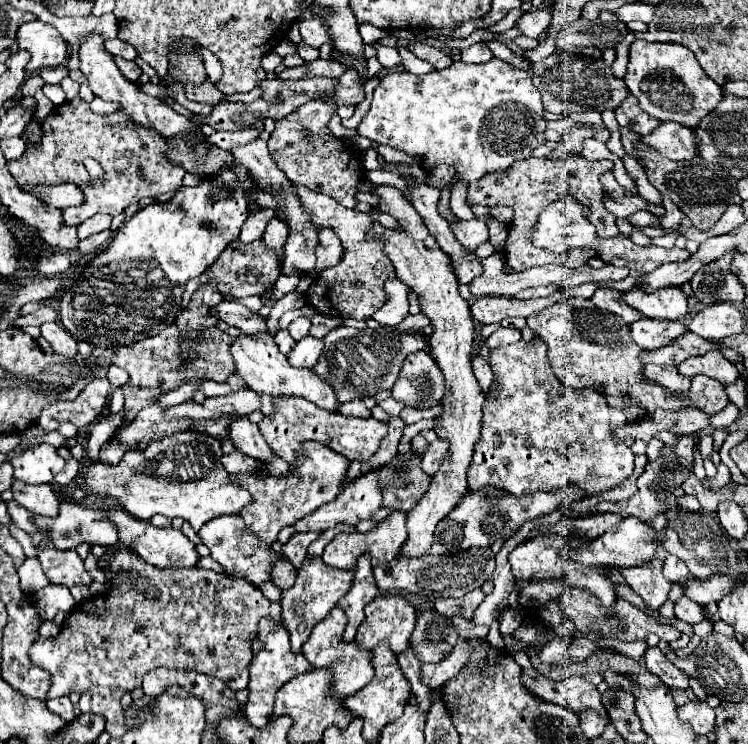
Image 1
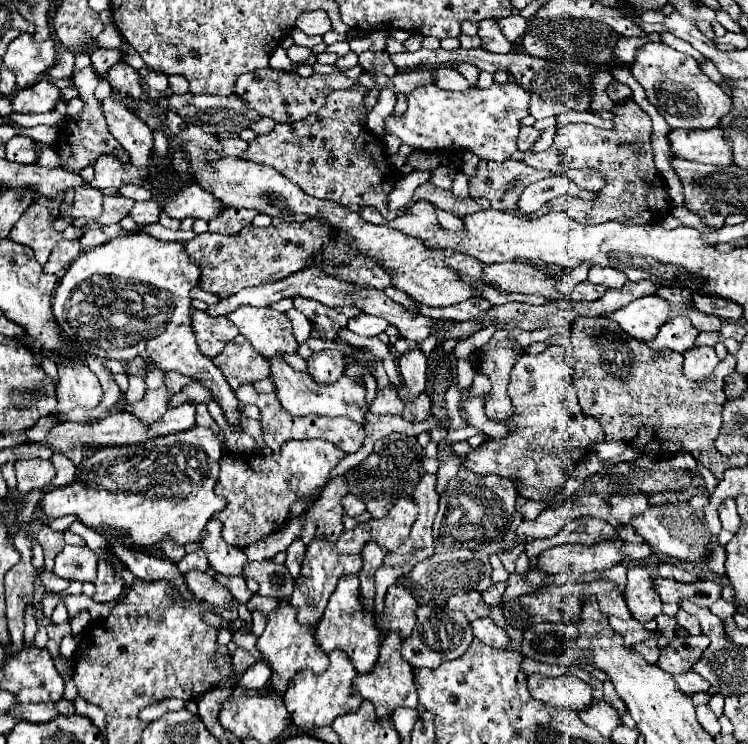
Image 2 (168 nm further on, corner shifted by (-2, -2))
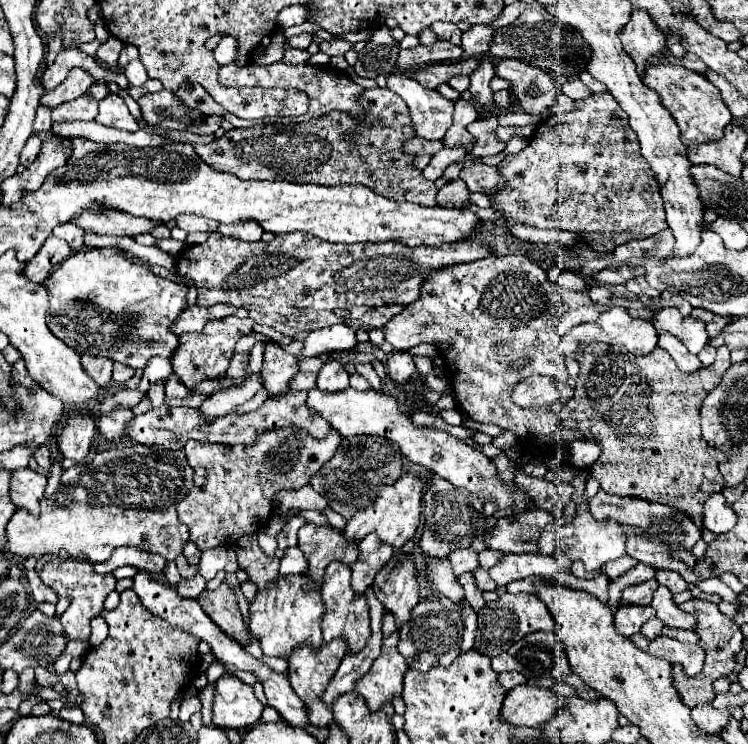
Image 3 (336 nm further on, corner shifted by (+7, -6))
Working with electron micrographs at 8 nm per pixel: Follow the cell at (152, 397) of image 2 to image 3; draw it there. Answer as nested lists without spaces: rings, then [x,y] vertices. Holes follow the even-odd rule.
[[[116,407],[114,411],[102,415],[100,421],[98,421],[102,437],[108,439],[108,441],[124,437],[126,425],[128,425],[128,421],[132,421],[132,417],[134,417],[134,413],[132,413],[130,407]]]

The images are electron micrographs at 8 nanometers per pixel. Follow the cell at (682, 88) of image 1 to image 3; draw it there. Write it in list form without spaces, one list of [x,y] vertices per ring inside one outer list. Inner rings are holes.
[[[658,61],[644,71],[642,79],[650,89],[658,93],[658,97],[662,99],[662,105],[674,117],[684,145],[700,145],[722,137],[722,129],[730,123],[732,113],[722,103],[718,87],[714,87],[704,75],[690,71],[682,65],[674,65],[670,61]]]

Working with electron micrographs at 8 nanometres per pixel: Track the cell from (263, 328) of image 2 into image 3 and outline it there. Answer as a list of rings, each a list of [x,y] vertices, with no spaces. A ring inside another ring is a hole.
[[[264,343],[264,361],[262,361],[262,381],[270,395],[282,395],[288,391],[288,381],[298,373],[296,357],[288,355],[278,343]]]

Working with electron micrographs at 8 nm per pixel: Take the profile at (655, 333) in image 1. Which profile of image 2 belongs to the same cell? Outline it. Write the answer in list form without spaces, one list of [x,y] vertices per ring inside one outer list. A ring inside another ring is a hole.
[[[677,315],[673,319],[665,321],[659,329],[659,335],[653,341],[649,341],[647,345],[651,345],[653,349],[669,347],[673,351],[683,353],[695,345],[697,335],[699,335],[699,331],[691,325],[691,321],[685,315]]]

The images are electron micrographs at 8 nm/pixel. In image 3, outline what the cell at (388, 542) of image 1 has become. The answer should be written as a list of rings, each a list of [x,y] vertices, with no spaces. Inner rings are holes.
[[[404,473],[394,485],[390,487],[382,487],[374,505],[360,509],[344,527],[344,537],[346,543],[358,543],[362,541],[368,533],[378,533],[380,541],[392,545],[392,547],[400,547],[402,543],[406,543],[414,533],[416,527],[420,523],[420,511],[422,511],[422,493],[426,489],[426,483],[414,475],[414,473]]]

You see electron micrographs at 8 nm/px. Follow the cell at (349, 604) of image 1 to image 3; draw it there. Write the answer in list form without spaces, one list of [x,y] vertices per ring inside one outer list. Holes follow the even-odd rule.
[[[370,533],[358,543],[358,551],[358,561],[352,565],[352,589],[356,595],[364,595],[364,591],[374,583],[376,573],[390,561],[394,549],[382,545],[378,535]]]

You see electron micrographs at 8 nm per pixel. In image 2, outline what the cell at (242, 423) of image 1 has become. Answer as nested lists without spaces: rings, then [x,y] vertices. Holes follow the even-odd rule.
[[[129,231],[125,235],[111,239],[105,245],[85,249],[69,265],[67,273],[61,277],[55,289],[53,313],[63,333],[71,339],[75,349],[81,353],[95,355],[101,359],[117,359],[117,361],[129,361],[141,355],[147,363],[163,371],[179,371],[183,375],[195,377],[201,385],[205,385],[213,393],[215,401],[223,407],[229,425],[241,431],[235,393],[227,385],[223,373],[213,365],[213,361],[207,359],[203,353],[199,353],[195,343],[195,333],[191,329],[189,291],[199,283],[199,275],[201,275],[199,267],[189,261],[183,245],[159,241],[139,231]]]

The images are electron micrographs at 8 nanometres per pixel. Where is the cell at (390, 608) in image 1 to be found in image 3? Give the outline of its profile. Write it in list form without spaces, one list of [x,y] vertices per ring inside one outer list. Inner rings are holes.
[[[392,561],[376,575],[374,593],[382,605],[396,617],[400,629],[408,619],[412,607],[418,603],[418,581],[414,561],[406,561],[402,567],[394,567]]]

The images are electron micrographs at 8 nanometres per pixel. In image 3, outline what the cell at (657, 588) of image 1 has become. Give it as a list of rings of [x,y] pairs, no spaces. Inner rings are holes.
[[[620,605],[620,609],[614,615],[614,625],[620,635],[632,637],[634,633],[640,633],[640,627],[654,617],[654,609],[642,607],[642,605]]]

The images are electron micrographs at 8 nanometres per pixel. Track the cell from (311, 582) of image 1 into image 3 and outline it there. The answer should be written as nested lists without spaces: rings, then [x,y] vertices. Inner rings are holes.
[[[306,523],[304,527],[300,527],[298,547],[308,561],[308,569],[304,575],[316,585],[322,585],[324,571],[332,561],[354,565],[358,557],[356,545],[344,545],[342,531],[332,527],[318,527],[314,523]]]

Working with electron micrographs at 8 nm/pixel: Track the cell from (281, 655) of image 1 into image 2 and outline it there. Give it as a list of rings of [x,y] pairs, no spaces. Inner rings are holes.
[[[281,603],[279,609],[273,609],[269,613],[269,621],[267,621],[263,635],[257,641],[257,649],[265,655],[265,661],[273,671],[271,675],[273,689],[279,693],[285,693],[287,685],[291,683],[291,677],[297,671],[311,669],[313,673],[323,673],[329,667],[327,655],[319,649],[319,645],[315,645],[315,627],[299,625],[297,613],[295,609],[291,609],[289,603]]]

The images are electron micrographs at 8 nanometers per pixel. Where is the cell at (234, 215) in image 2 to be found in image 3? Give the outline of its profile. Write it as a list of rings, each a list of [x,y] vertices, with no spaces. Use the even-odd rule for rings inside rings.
[[[182,215],[176,219],[178,227],[184,229],[186,233],[194,233],[194,231],[216,231],[218,229],[218,223],[216,221],[206,221],[204,217],[194,217],[194,215]]]

